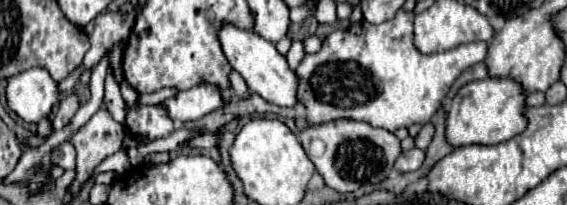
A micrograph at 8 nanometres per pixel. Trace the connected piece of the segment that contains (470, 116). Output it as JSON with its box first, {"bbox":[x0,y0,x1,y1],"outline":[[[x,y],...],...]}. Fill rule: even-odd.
{"bbox":[447,77,525,147],"outline":[[[487,77],[467,83],[453,97],[447,111],[447,141],[453,147],[463,147],[471,143],[495,145],[519,135],[525,127],[525,91],[521,83],[515,83],[515,79]]]}

